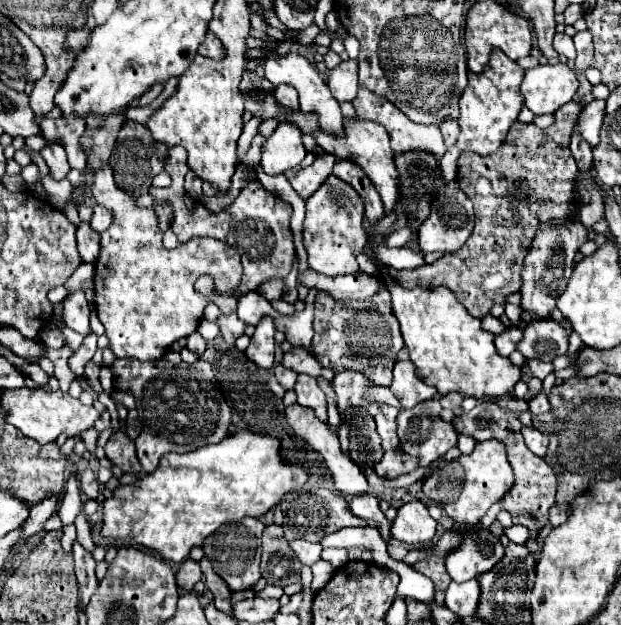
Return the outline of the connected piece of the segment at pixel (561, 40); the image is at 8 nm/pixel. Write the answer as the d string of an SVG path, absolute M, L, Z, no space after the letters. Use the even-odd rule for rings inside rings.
M555 34L555 40L553 40L553 48L561 54L561 56L567 56L567 58L575 58L575 46L573 46L573 38L567 36L567 34Z

